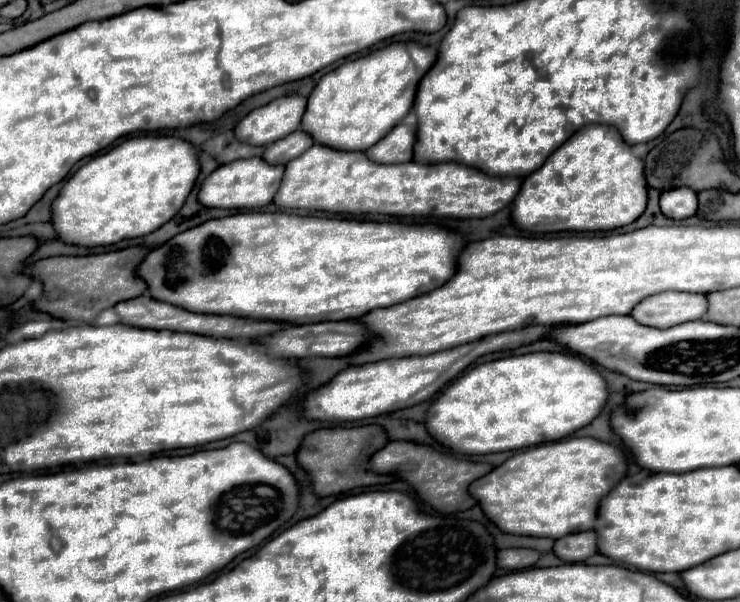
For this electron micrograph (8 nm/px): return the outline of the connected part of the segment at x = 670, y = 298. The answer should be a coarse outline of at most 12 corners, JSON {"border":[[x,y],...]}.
{"border":[[658,293],[630,313],[650,327],[698,321],[702,293]]}

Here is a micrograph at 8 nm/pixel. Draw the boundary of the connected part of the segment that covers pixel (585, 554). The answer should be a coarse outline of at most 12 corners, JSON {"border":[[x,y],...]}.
{"border":[[594,531],[566,535],[554,543],[564,561],[586,561],[598,553]]}

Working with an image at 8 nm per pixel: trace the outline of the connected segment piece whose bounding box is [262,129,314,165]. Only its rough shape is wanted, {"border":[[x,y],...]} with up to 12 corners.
{"border":[[306,131],[268,145],[262,157],[286,165],[314,145]]}

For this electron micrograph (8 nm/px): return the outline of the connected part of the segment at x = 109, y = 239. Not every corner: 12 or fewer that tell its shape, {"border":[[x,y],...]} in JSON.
{"border":[[132,137],[52,205],[62,241],[144,237],[182,209],[198,149]]}

